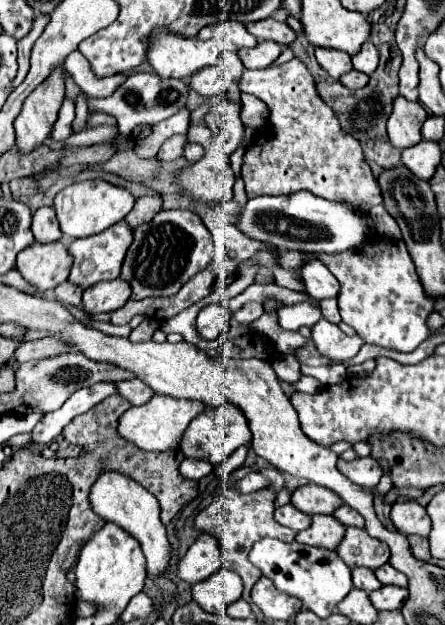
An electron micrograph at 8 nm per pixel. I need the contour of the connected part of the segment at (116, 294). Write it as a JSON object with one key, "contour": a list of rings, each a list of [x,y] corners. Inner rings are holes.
{"contour":[[[124,279],[100,281],[84,291],[82,305],[86,313],[108,313],[124,307],[124,303],[130,299],[130,293],[130,285]]]}

